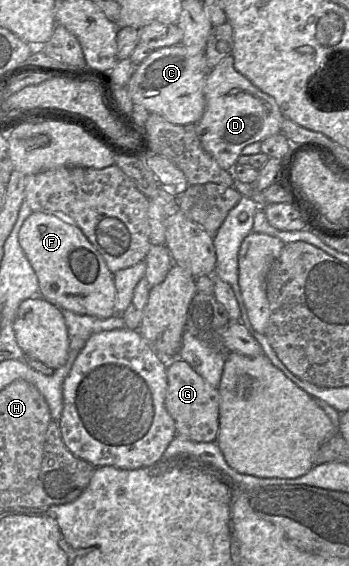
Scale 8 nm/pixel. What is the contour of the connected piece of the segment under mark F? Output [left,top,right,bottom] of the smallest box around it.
[18,212,115,319]

